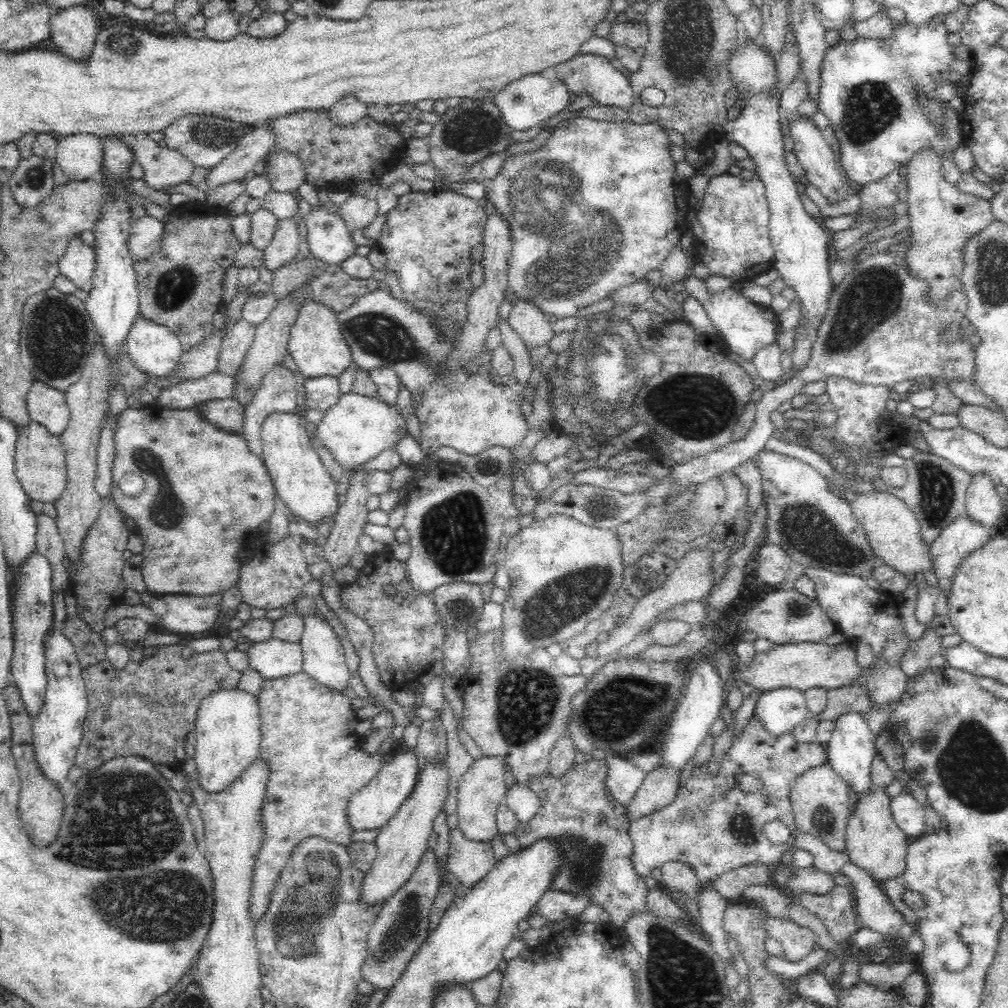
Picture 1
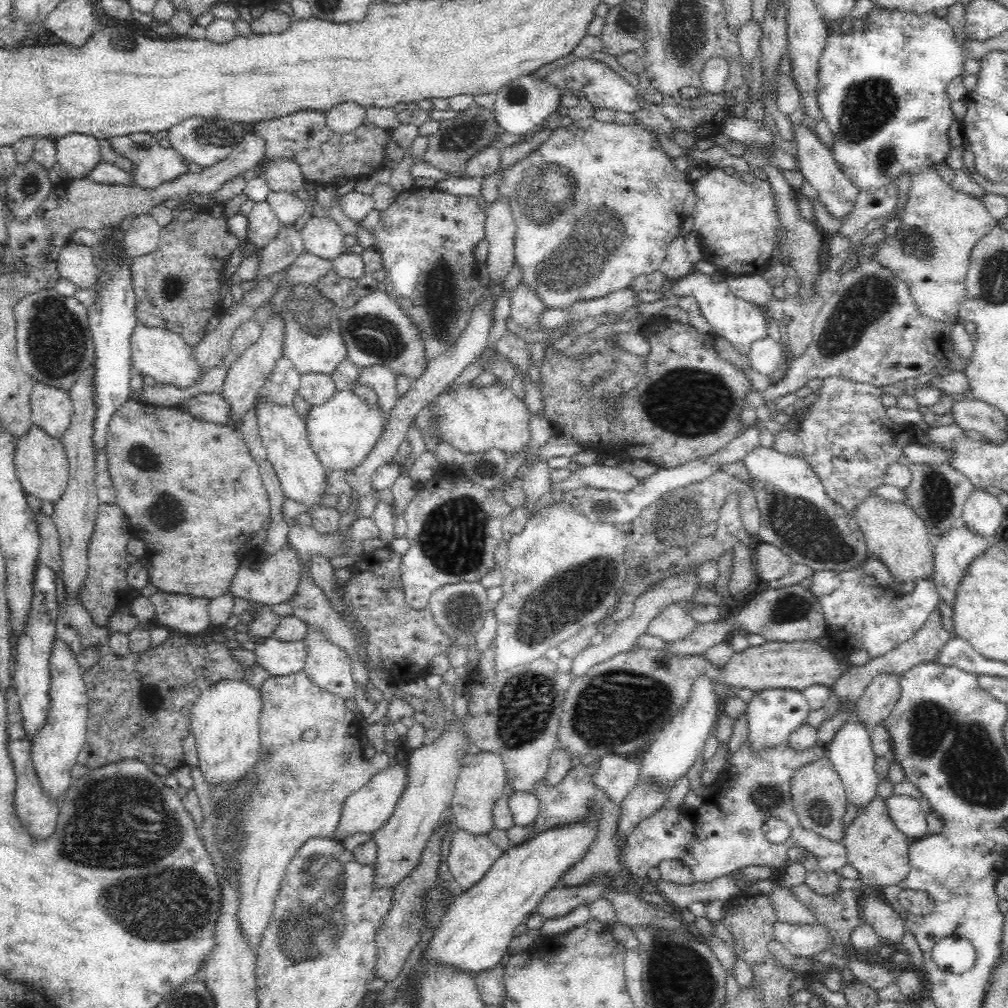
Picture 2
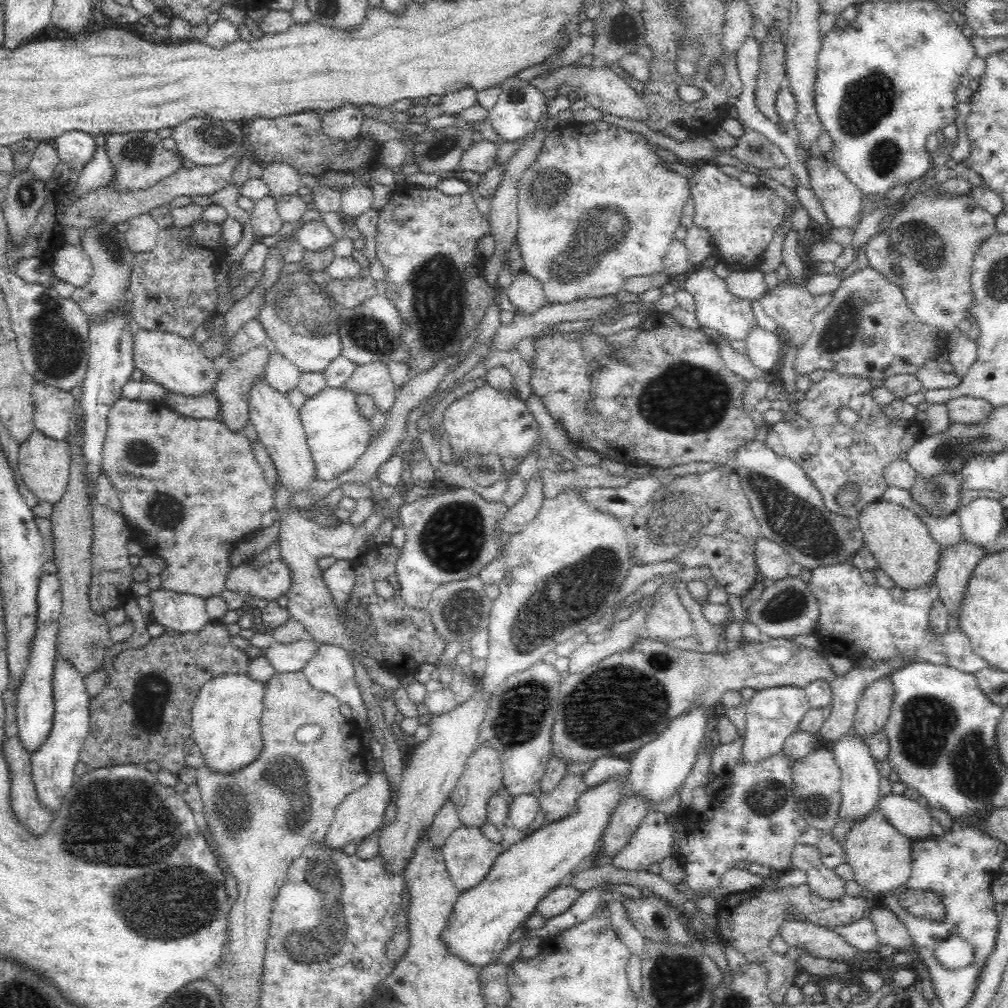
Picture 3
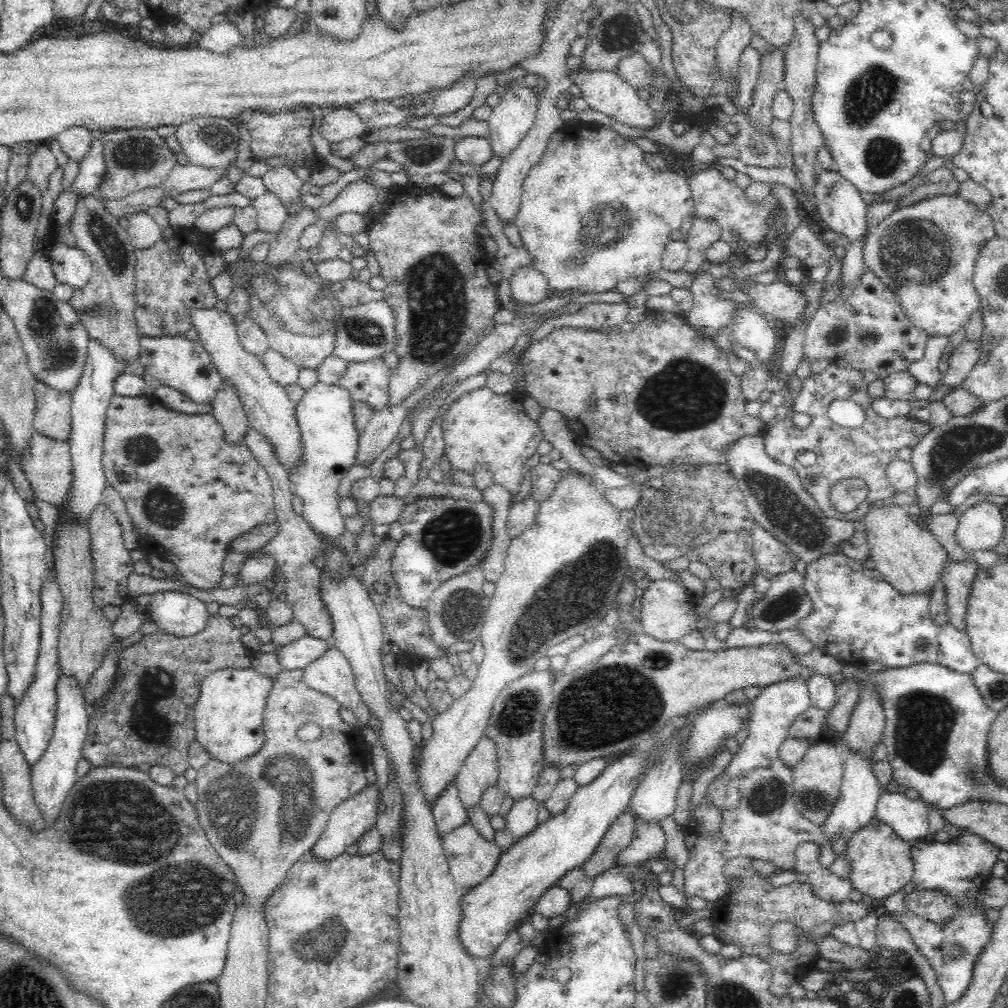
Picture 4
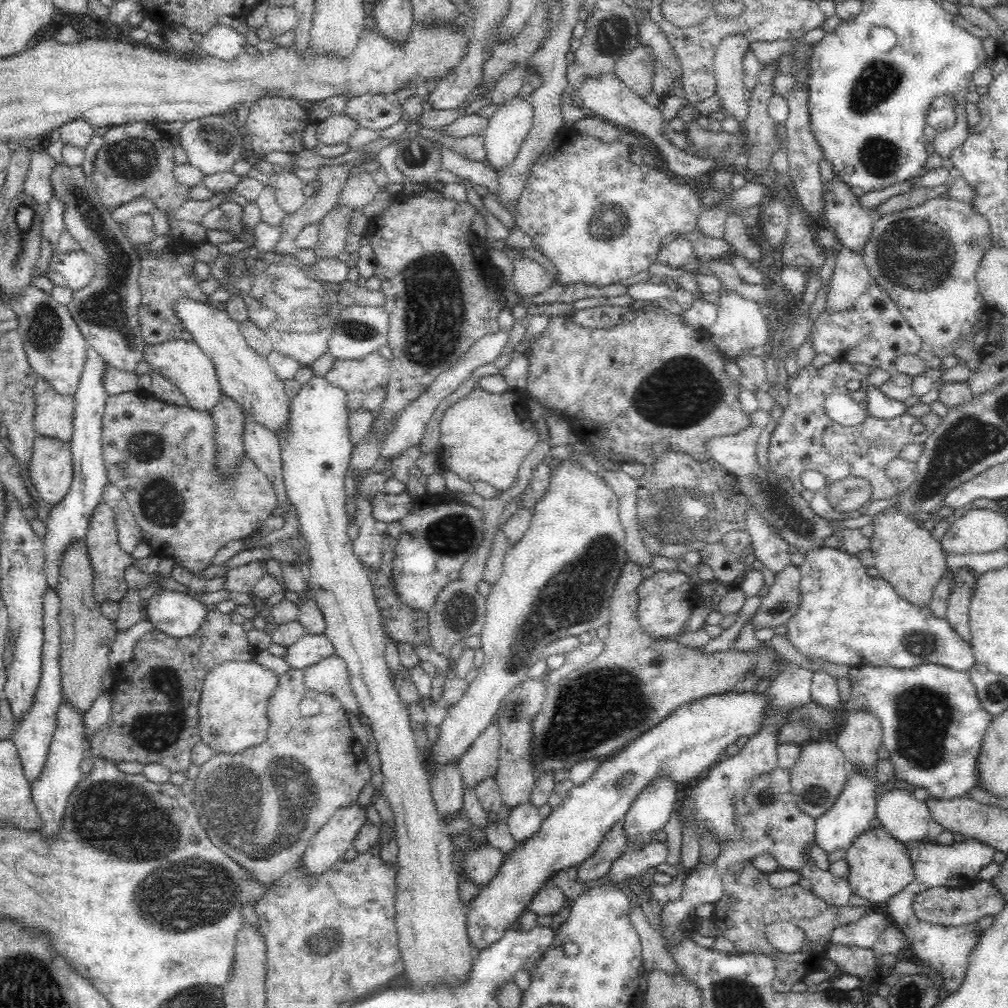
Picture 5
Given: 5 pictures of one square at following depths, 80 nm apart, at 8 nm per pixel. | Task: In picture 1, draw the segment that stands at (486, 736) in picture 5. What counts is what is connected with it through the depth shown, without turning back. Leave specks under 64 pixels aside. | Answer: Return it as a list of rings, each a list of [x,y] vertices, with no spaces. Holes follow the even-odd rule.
[[[482,756],[474,759],[467,770],[458,779],[458,806],[455,810],[458,828],[468,840],[491,841],[497,832],[496,810],[505,799],[507,787],[505,781],[506,766],[497,756]]]

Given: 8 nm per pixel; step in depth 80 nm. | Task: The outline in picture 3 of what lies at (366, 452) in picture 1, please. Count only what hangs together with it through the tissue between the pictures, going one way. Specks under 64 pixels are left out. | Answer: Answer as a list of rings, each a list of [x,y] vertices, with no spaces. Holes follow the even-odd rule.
[[[326,386],[314,396],[308,396],[300,406],[299,415],[308,448],[315,461],[316,476],[312,476],[312,482],[332,480],[342,472],[350,470],[368,448],[370,420],[360,415],[355,394],[344,386]]]

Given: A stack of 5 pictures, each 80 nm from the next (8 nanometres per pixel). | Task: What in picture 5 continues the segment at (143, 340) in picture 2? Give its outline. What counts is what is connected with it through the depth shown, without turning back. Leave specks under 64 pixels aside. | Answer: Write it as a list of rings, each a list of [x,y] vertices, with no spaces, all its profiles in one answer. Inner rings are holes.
[[[178,338],[160,344],[147,344],[143,350],[143,357],[150,364],[150,370],[159,372],[175,384],[185,396],[188,406],[196,411],[206,411],[211,414],[212,409],[224,395],[212,359],[209,359],[193,340]]]

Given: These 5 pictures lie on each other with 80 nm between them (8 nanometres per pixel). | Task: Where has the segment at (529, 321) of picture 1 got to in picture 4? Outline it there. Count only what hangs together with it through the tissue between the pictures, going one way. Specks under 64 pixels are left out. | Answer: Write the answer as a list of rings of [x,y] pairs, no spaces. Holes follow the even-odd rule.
[[[534,264],[516,269],[510,284],[511,295],[522,304],[536,305],[544,300],[549,290],[547,278],[538,269],[534,269]]]

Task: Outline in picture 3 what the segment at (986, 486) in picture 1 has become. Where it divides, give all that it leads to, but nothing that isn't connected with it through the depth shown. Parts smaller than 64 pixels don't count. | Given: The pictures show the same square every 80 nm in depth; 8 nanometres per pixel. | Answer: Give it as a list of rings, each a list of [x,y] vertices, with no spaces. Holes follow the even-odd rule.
[[[976,498],[958,510],[961,539],[982,548],[1002,532],[1002,505],[992,498]]]

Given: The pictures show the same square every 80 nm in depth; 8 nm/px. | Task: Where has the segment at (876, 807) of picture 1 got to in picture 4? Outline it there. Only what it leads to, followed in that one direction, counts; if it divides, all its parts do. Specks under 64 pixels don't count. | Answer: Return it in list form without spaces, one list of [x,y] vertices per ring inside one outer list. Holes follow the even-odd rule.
[[[876,818],[848,839],[844,857],[851,866],[850,874],[848,874],[851,887],[879,901],[898,892],[913,877],[914,861],[911,857],[911,843],[900,839],[892,831],[892,827]]]

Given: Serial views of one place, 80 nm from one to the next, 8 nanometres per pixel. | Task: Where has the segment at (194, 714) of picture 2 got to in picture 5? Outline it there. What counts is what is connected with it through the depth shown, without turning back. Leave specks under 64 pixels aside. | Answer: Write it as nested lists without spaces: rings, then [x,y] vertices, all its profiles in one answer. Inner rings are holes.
[[[227,661],[208,672],[199,705],[199,728],[203,742],[215,752],[236,754],[267,739],[270,719],[267,706],[278,688],[279,676],[252,661]]]

